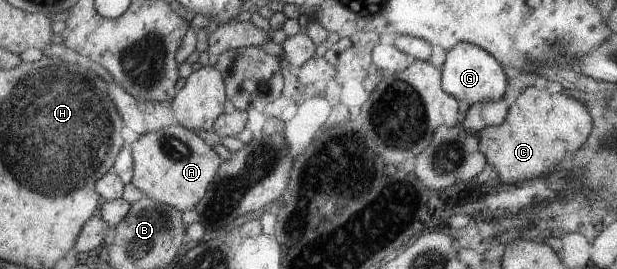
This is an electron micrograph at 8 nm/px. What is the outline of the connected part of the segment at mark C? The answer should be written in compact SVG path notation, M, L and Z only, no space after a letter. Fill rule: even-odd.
M525 87L511 106L502 123L487 125L478 132L479 152L496 171L503 183L515 183L537 177L539 169L551 167L567 151L575 151L587 139L592 120L577 99L563 93L549 93L547 89Z

